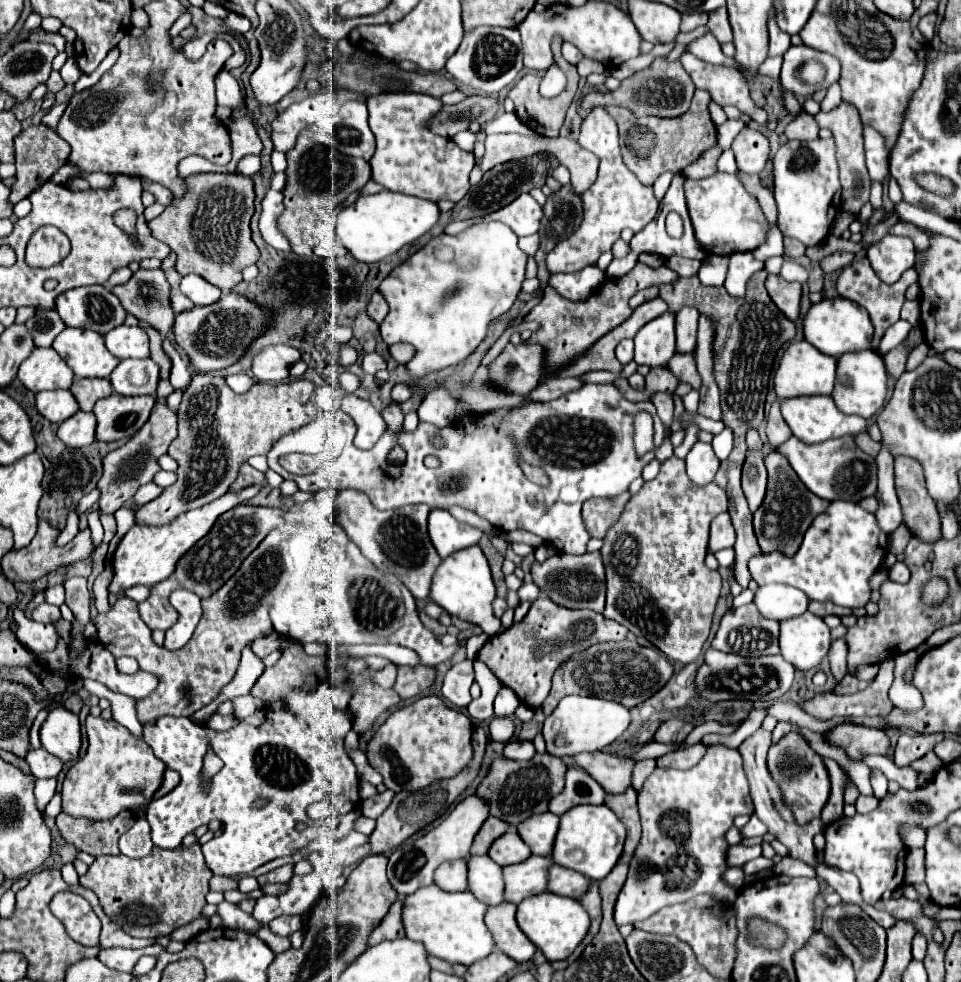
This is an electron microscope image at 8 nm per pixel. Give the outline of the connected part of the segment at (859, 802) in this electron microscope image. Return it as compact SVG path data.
M859 796L855 802L856 811L859 814L867 814L869 810L875 810L879 800L875 796Z

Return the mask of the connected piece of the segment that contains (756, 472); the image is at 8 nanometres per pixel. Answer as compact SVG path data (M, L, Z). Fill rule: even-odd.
M757 452L749 454L743 464L743 492L751 512L755 512L761 506L765 486L767 486L767 470L763 464L763 456Z

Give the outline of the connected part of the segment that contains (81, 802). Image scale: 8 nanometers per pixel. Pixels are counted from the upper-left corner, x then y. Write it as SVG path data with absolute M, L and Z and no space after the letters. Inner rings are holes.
M87 716L87 754L67 772L61 788L63 812L73 818L109 820L121 810L135 810L141 800L147 804L163 782L167 766L151 752L149 744L133 736L125 726L101 716Z

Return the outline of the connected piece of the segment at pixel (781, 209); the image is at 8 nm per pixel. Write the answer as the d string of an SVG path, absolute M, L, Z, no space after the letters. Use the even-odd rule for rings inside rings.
M791 140L783 144L775 158L775 202L777 202L777 226L783 236L801 240L805 246L817 246L829 236L831 222L841 206L841 184L837 166L835 140Z

